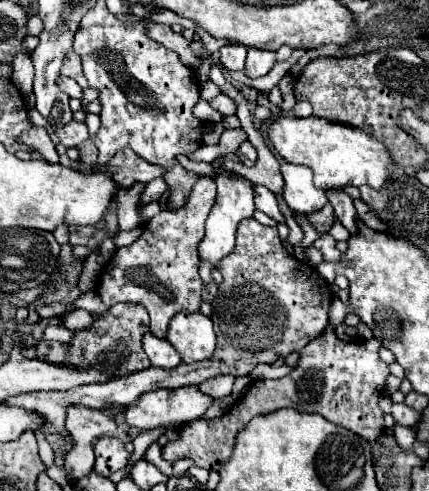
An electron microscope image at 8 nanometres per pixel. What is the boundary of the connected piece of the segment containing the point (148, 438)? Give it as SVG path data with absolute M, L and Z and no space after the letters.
M156 428L156 430L148 430L148 432L142 432L142 434L138 434L136 438L134 438L134 454L132 454L132 460L130 460L130 464L128 466L132 466L132 464L136 464L142 456L144 456L144 452L148 450L148 446L150 444L154 444L154 442L158 442L158 438L162 436L162 434L166 434L168 432L168 428Z

